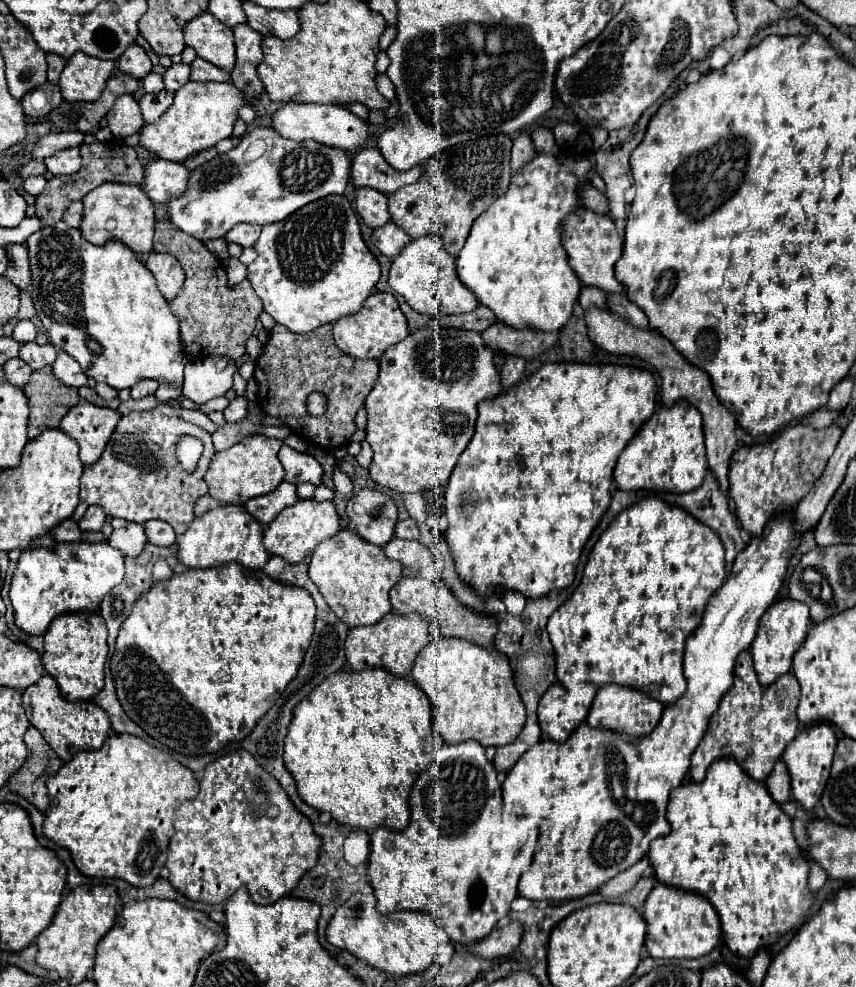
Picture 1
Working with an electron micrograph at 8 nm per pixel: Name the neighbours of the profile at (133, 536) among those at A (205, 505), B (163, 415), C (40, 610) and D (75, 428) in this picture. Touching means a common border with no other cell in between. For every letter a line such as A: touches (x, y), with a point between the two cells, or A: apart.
A: apart
B: touches (136, 521)
C: touches (116, 548)
D: apart

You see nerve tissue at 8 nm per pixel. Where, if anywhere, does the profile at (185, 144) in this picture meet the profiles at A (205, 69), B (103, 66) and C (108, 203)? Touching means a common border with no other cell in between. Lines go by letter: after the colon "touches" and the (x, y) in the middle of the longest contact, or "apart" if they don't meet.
A: touches (209, 80)
B: apart
C: apart

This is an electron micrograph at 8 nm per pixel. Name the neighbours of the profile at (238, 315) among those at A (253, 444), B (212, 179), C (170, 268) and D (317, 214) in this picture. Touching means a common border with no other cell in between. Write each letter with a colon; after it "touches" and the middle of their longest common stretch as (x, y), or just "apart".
A: apart
B: touches (183, 230)
C: touches (181, 268)
D: touches (255, 293)

